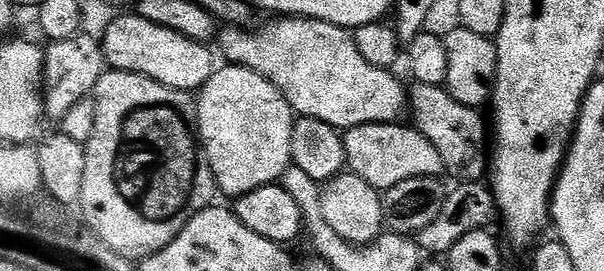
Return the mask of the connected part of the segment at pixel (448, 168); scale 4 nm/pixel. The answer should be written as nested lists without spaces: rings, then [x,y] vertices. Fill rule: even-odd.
[[[414,84],[408,90],[408,116],[413,116],[411,120],[412,128],[425,136],[435,147],[435,151],[439,151],[439,159],[441,160],[444,172],[450,173],[456,180],[461,183],[477,183],[482,180],[481,177],[487,173],[487,121],[480,116],[478,110],[471,107],[463,107],[463,103],[456,101],[449,90],[439,85],[418,85]]]

